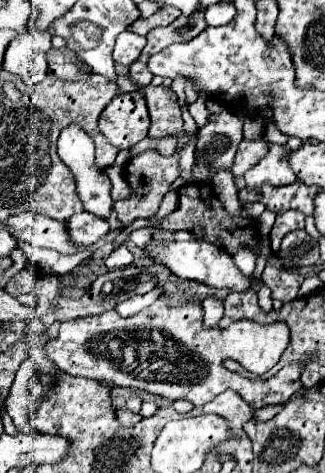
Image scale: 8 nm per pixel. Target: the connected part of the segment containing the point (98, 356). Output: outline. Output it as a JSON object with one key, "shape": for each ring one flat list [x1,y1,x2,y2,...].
{"shape":[[156,299,150,307,128,319,120,317,116,311,106,311,102,315,62,323,58,339,46,343,46,357,68,375,102,381,108,387,142,389,170,401,188,399,196,407,202,407,226,389,232,389,250,407,260,409,282,405,302,389,300,373,308,359,282,367,272,379,252,381,224,369,224,357,218,355,218,347,222,347,222,353,226,353,228,359,238,361,244,369,261,376,278,363,288,341,290,331,282,323,260,325,254,321,236,321,228,329,206,329,202,325,200,303,188,301,186,305,172,307,166,299]]}

